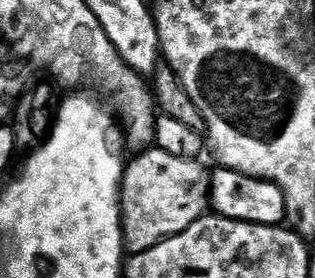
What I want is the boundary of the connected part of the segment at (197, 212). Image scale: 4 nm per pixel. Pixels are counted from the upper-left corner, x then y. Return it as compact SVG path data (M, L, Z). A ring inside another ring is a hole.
M147 149L125 164L120 204L122 241L127 252L152 249L160 241L184 233L188 225L207 214L210 184L207 168L200 164L198 159L172 157L172 153L157 149Z

